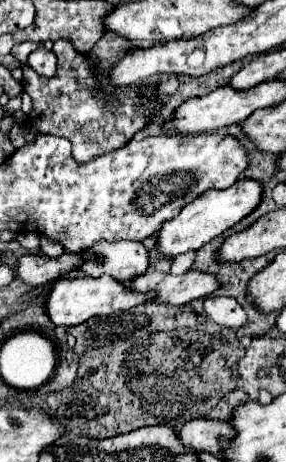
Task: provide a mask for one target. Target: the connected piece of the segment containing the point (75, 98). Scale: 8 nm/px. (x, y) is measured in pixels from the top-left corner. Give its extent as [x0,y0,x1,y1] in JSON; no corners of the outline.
[23,40,163,162]

